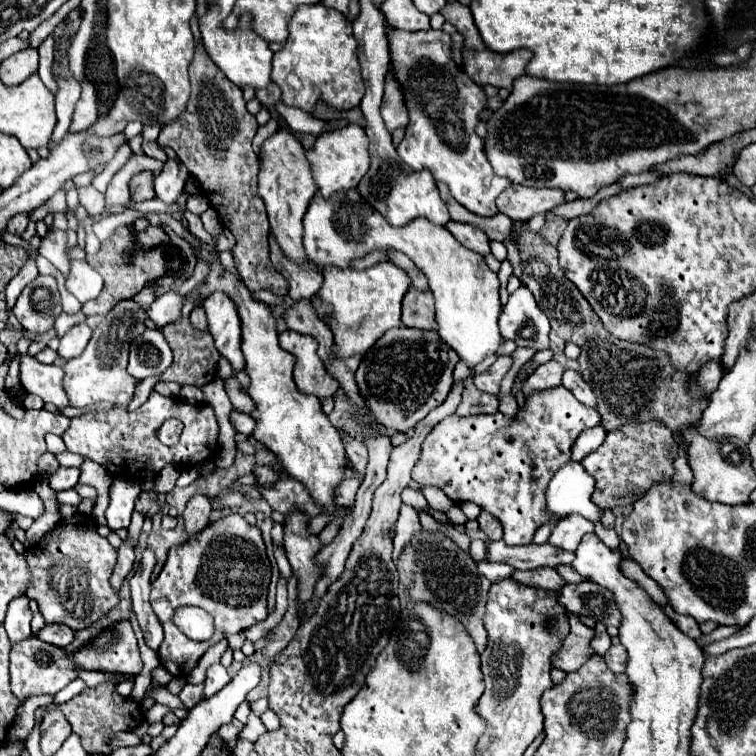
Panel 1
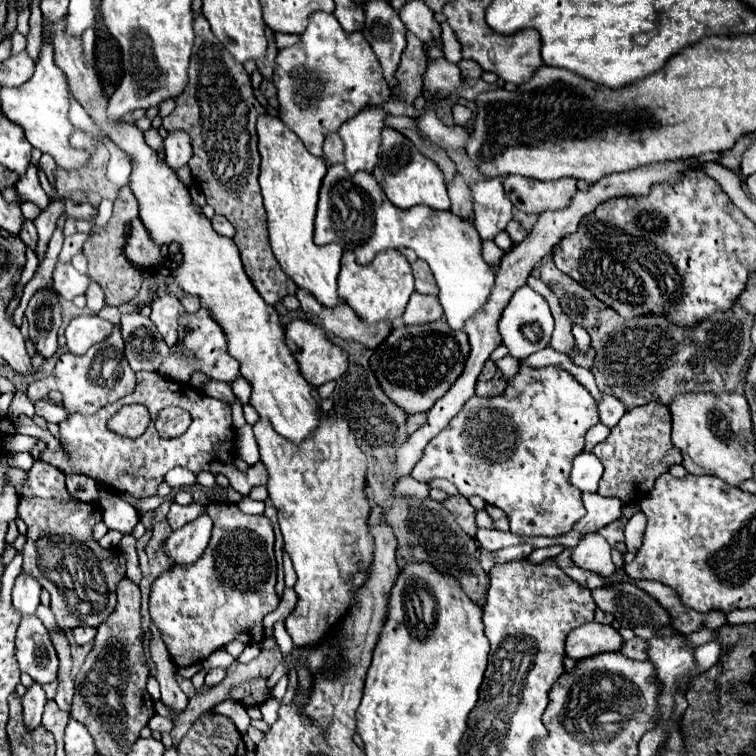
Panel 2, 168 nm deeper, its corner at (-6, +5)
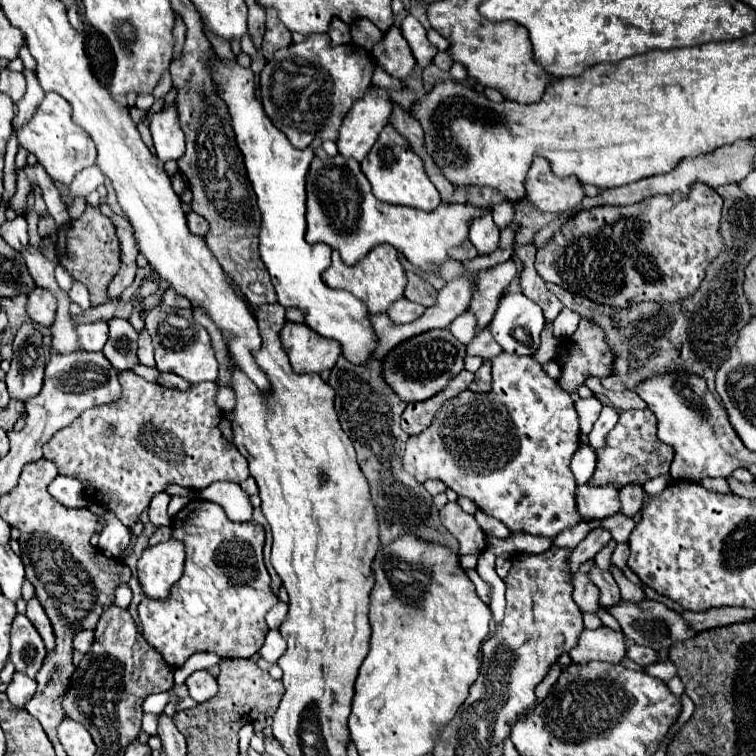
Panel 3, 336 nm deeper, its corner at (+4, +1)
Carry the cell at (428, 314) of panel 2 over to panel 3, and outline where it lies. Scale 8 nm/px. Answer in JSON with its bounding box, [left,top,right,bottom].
[387,298,425,324]

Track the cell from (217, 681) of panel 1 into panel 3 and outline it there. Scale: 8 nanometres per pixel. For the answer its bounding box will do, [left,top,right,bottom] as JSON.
[187,670,219,704]

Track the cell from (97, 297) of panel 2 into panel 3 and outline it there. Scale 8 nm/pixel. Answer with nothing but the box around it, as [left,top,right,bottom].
[69,280,91,310]

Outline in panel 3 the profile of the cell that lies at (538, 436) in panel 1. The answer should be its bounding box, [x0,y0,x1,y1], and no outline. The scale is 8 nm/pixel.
[403,352,581,538]

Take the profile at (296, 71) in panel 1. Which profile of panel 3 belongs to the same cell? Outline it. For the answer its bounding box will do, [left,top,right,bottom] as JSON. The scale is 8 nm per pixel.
[261,34,375,148]

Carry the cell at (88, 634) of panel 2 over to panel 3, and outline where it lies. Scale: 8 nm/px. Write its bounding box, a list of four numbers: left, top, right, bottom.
[73,630,93,654]

